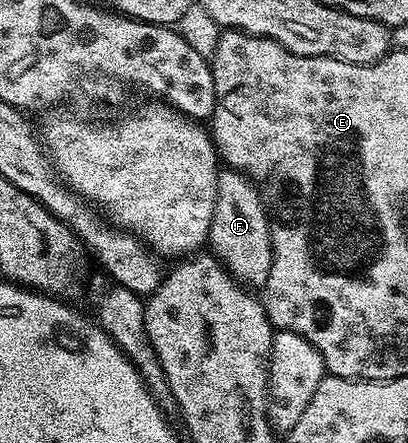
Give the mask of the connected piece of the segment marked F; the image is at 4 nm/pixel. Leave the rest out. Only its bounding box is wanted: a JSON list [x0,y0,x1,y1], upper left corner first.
[207,169,273,288]

